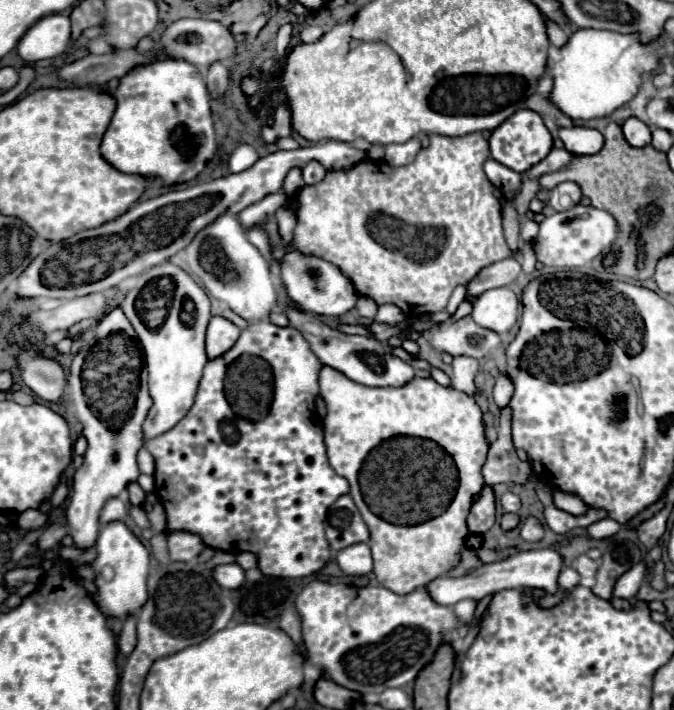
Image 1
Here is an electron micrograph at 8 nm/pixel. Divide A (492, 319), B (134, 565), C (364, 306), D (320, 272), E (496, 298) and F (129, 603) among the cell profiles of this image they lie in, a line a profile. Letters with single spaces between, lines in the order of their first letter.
A E
B F
C
D

